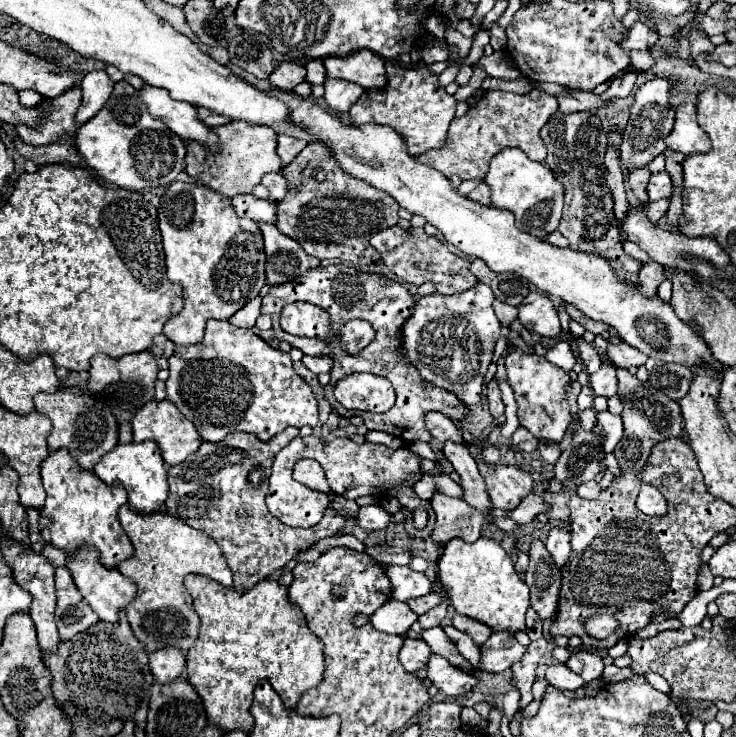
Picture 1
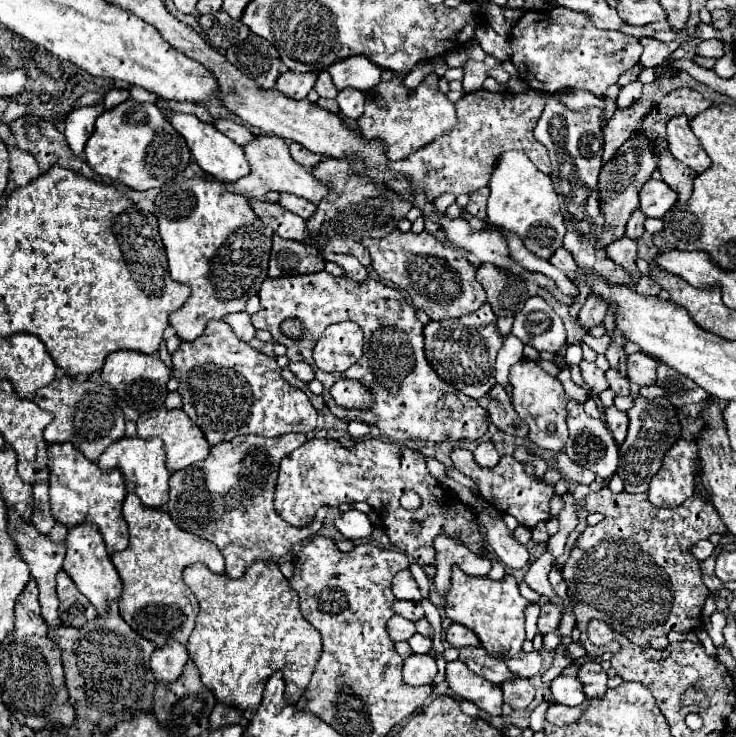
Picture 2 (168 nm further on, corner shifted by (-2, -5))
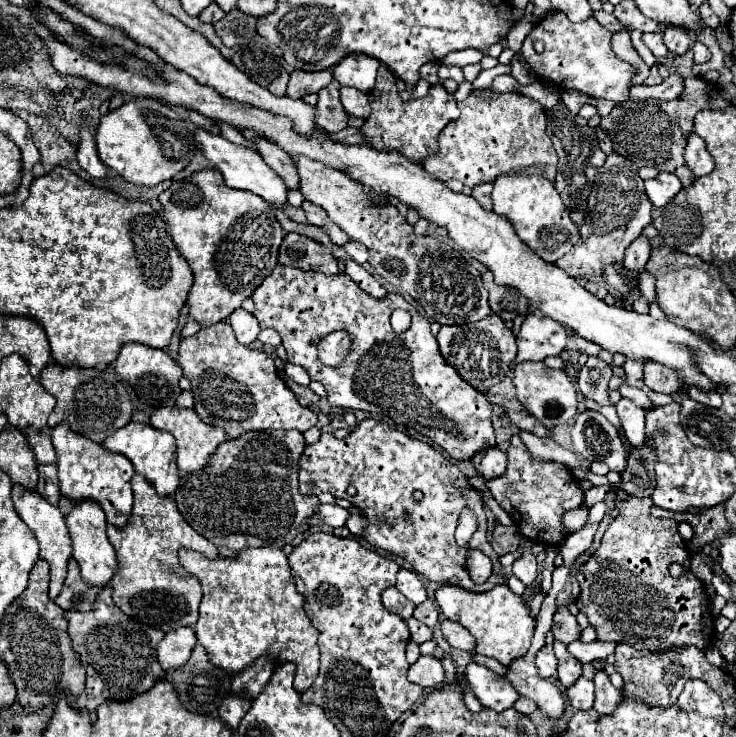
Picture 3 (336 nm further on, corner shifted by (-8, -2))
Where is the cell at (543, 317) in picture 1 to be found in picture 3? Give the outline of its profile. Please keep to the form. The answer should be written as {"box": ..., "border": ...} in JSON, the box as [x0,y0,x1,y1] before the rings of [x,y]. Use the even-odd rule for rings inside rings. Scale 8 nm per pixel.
{"box":[516,310,568,362],"border":[[[540,310],[530,312],[518,332],[518,356],[516,362],[522,360],[544,360],[546,356],[558,356],[566,348],[568,332],[566,328],[542,314]]]}

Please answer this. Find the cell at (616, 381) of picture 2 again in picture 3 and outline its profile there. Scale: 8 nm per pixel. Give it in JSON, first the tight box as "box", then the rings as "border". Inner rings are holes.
{"box":[622,358,644,388],"border":[[[628,358],[622,368],[624,368],[624,372],[626,372],[626,384],[628,384],[628,386],[634,386],[634,388],[642,388],[642,386],[644,386],[644,380],[642,380],[642,376],[644,376],[644,366],[642,366],[642,362]]]}

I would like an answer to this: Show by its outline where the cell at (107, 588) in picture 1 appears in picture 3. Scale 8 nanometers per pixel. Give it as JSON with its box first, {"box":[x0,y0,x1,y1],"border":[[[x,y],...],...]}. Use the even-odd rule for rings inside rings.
{"box":[66,502,118,586],"border":[[[80,502],[74,504],[74,510],[66,516],[66,526],[70,530],[70,538],[74,542],[74,560],[80,566],[80,574],[88,586],[108,586],[112,576],[116,574],[118,558],[106,536],[106,514],[96,506],[96,502]]]}

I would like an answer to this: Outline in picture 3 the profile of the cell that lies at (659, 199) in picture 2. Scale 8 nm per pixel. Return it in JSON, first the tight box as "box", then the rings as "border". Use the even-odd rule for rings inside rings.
{"box":[646,172,682,208],"border":[[[660,172],[656,178],[646,180],[646,194],[648,194],[652,206],[656,206],[656,208],[666,206],[680,190],[682,190],[680,180],[670,172]]]}

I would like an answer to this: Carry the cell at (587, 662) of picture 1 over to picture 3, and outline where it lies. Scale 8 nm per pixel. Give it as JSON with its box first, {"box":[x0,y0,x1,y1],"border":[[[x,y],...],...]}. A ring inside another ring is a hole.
{"box":[594,670,622,714],"border":[[[598,670],[598,672],[596,672],[594,684],[596,684],[594,708],[596,708],[600,714],[612,714],[612,710],[614,710],[616,704],[620,702],[622,692],[612,686],[610,676],[608,676],[604,670]]]}

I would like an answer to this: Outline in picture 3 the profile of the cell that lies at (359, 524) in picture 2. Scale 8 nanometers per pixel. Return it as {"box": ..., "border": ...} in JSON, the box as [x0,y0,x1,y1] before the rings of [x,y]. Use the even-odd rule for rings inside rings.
{"box":[318,504,350,528],"border":[[[322,504],[320,506],[320,512],[318,516],[332,528],[338,528],[338,526],[346,526],[348,518],[350,518],[350,512],[338,504]]]}

